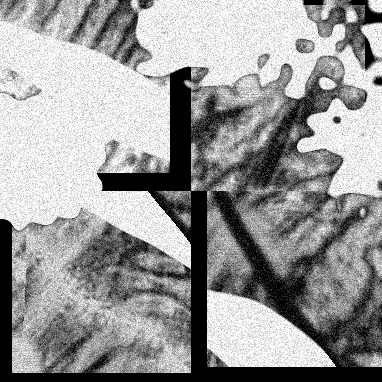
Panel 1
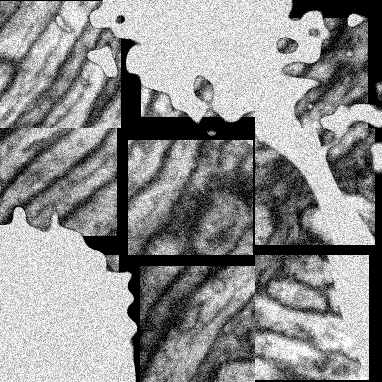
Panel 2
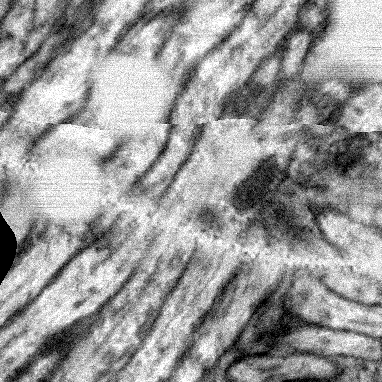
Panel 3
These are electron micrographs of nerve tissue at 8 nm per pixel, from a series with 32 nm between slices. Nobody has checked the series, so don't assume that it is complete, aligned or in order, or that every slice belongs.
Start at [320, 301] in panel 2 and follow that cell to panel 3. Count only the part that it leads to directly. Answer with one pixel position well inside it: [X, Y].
[342, 283]

